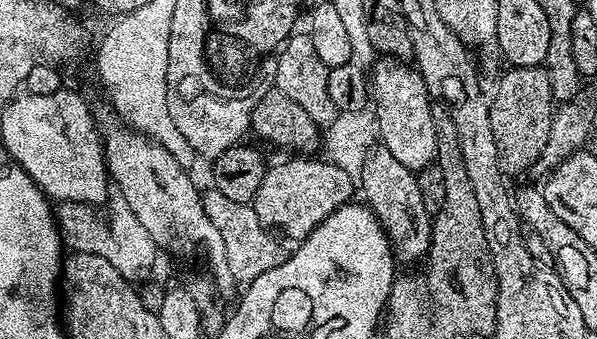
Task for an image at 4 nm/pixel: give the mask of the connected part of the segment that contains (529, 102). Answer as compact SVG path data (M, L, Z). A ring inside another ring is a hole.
M513 68L496 84L496 93L488 101L490 127L498 145L500 168L505 174L535 169L536 160L550 138L554 101L547 71L539 68Z

